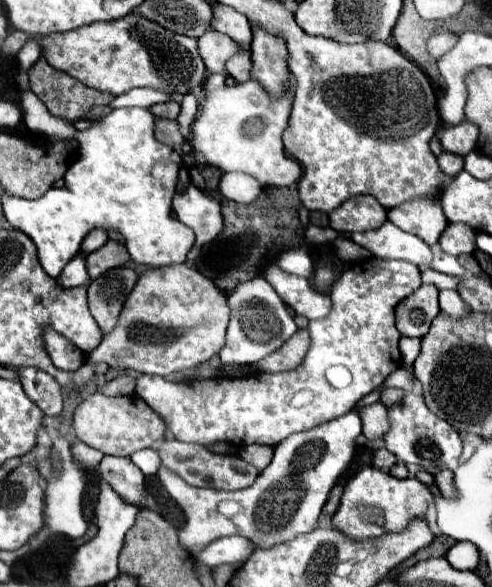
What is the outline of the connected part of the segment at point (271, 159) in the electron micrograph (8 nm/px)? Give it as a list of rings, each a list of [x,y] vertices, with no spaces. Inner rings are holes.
[[[207,79],[201,115],[193,123],[195,155],[203,157],[207,165],[219,167],[223,173],[241,171],[253,175],[261,185],[293,185],[301,177],[301,167],[285,157],[281,141],[281,135],[289,125],[291,103],[291,85],[285,85],[283,95],[273,99],[257,79],[233,87]]]

